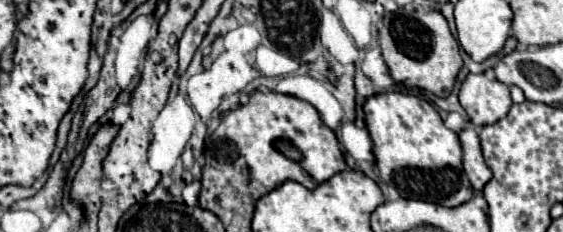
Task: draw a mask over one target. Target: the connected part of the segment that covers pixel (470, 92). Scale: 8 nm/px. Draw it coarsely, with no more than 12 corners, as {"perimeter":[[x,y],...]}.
{"perimeter":[[485,74],[467,75],[459,101],[477,127],[511,107],[509,87]]}

